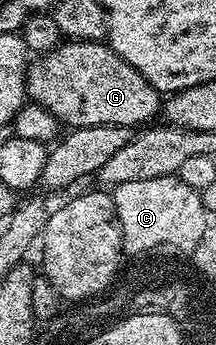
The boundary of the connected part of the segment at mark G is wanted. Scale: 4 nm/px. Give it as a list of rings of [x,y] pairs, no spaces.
[[[66,40],[52,52],[35,57],[26,71],[26,97],[29,101],[43,106],[48,112],[52,112],[52,116],[56,116],[59,123],[70,128],[75,126],[138,128],[149,123],[151,121],[149,118],[153,114],[157,115],[160,110],[158,90],[152,88],[152,84],[148,84],[148,80],[144,80],[144,76],[140,76],[140,72],[132,68],[132,64],[116,56],[116,52],[111,50],[105,41],[71,42]]]

